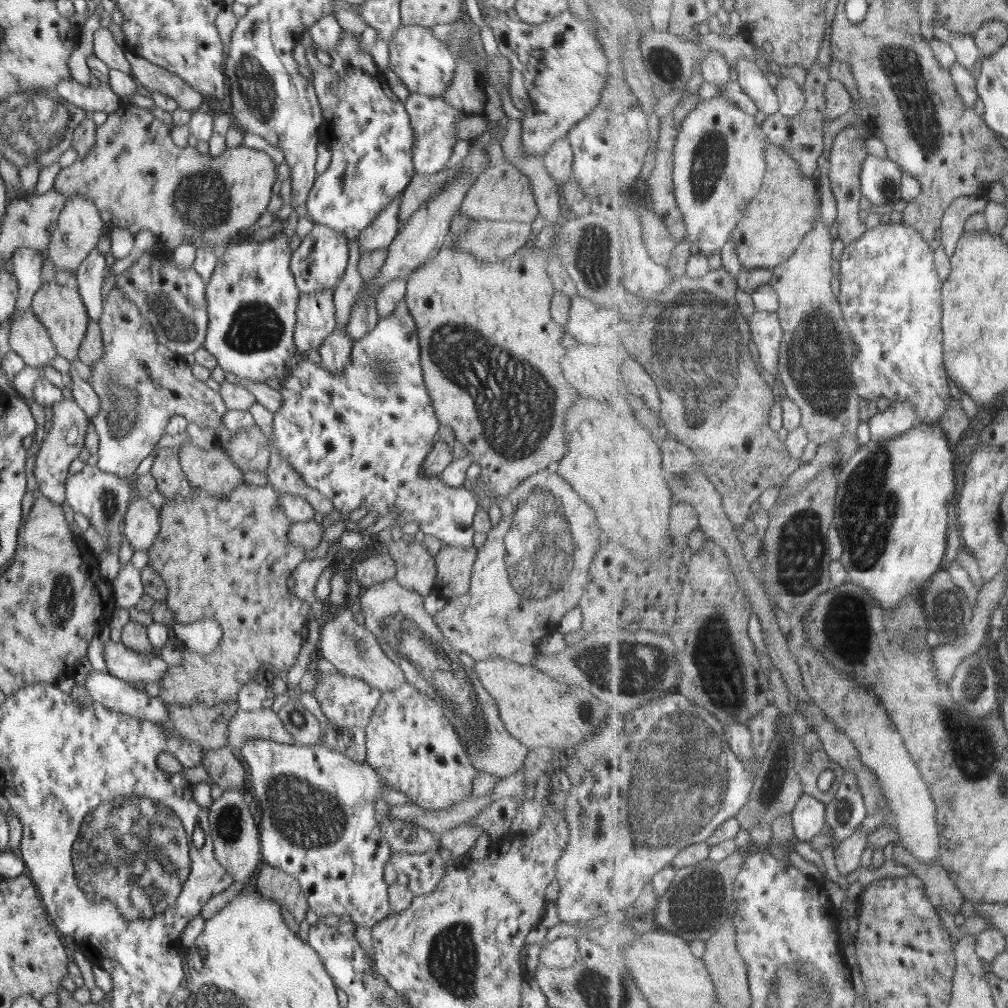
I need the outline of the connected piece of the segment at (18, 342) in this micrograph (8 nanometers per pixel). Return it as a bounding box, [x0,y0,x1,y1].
[11,310,57,368]

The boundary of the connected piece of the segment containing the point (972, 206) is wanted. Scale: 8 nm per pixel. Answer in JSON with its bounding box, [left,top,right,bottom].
[943,195,990,257]

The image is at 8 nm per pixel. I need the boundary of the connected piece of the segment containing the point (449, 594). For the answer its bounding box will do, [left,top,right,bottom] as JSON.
[433,545,476,600]

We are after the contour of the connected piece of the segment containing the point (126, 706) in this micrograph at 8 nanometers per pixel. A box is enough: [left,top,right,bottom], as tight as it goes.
[85,670,168,723]

